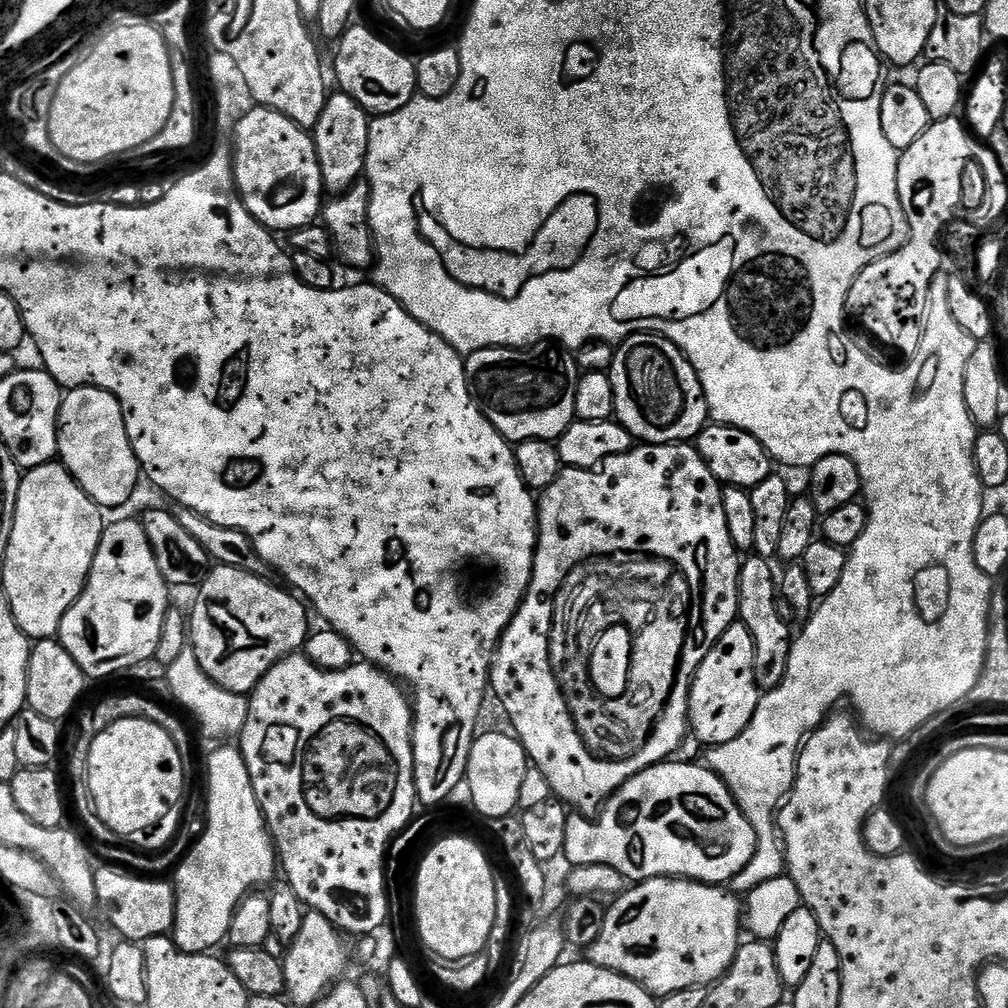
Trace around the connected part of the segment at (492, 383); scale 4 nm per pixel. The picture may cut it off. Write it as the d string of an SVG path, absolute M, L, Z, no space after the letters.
M556 346L527 348L487 348L471 353L464 369L468 389L487 418L509 442L521 440L559 441L576 419L574 394L578 369L575 355Z

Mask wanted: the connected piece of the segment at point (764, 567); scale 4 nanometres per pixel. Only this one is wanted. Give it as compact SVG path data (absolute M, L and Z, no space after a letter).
M755 554L749 555L740 565L740 615L738 620L739 623L746 626L746 630L750 630L750 634L754 638L756 687L761 690L776 688L782 682L782 678L786 674L786 666L790 662L790 650L792 649L794 639L794 632L788 629L788 624L784 621L783 614L780 613L781 605L778 603L778 576L775 571L772 573L772 566L769 561Z

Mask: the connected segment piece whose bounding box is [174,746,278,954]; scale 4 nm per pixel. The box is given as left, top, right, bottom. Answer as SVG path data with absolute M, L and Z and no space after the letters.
M216 746L208 756L208 808L206 823L199 840L184 853L184 859L174 869L174 891L176 894L176 923L174 939L182 952L211 953L228 939L230 922L234 910L245 896L255 893L265 884L271 885L278 876L278 857L272 836L268 833L268 823L264 821L254 786L250 782L250 770L242 758L239 747Z

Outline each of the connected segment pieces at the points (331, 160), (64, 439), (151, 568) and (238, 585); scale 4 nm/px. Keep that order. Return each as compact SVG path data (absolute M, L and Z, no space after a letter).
M339 90L329 95L326 106L322 110L322 118L318 118L314 129L318 162L322 170L325 189L329 193L342 193L365 175L364 167L370 142L369 123L369 113L365 112L357 100Z
M85 386L71 389L60 401L60 450L59 459L72 477L80 483L80 488L101 509L120 508L136 492L136 483L142 480L142 469L134 450L130 446L130 438L126 434L124 408L110 394L101 388Z
M139 519L116 520L105 527L102 538L98 542L98 554L94 554L92 569L88 575L82 594L66 610L66 618L62 618L60 645L78 662L85 677L112 676L123 674L130 666L138 666L138 662L153 659L158 650L158 638L162 638L162 626L166 622L166 614L170 607L168 601L170 585L162 578L162 570L158 570L158 558L154 558L154 550L150 550L150 538L146 538L146 530Z
M216 564L200 581L200 593L192 604L190 647L193 654L215 684L239 696L251 694L261 678L282 658L299 653L310 631L305 601L291 591L283 592L270 581L246 570Z

